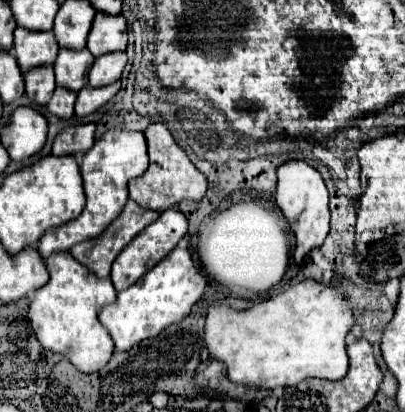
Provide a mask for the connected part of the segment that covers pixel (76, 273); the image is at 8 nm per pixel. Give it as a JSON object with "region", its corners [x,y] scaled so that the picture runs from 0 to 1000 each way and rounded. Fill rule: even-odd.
{"region":[[[173,614],[123,619],[114,643],[123,682],[84,706],[69,755],[74,789],[94,828],[104,833],[109,847],[158,862],[202,905],[247,900],[247,891],[257,891],[281,857],[277,818],[262,803],[262,794],[242,779],[242,755],[257,740],[281,735],[286,726],[286,701],[277,682],[267,672],[262,677],[237,672]]]}

